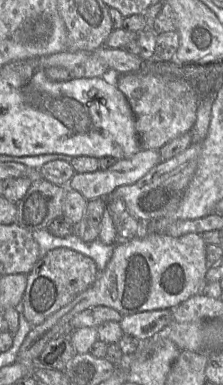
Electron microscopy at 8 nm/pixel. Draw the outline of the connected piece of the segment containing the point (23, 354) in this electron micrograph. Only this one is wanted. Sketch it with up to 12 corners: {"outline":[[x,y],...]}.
{"outline":[[140,234],[116,245],[95,282],[32,327],[32,364],[95,306],[170,309],[201,293],[201,234]]}

